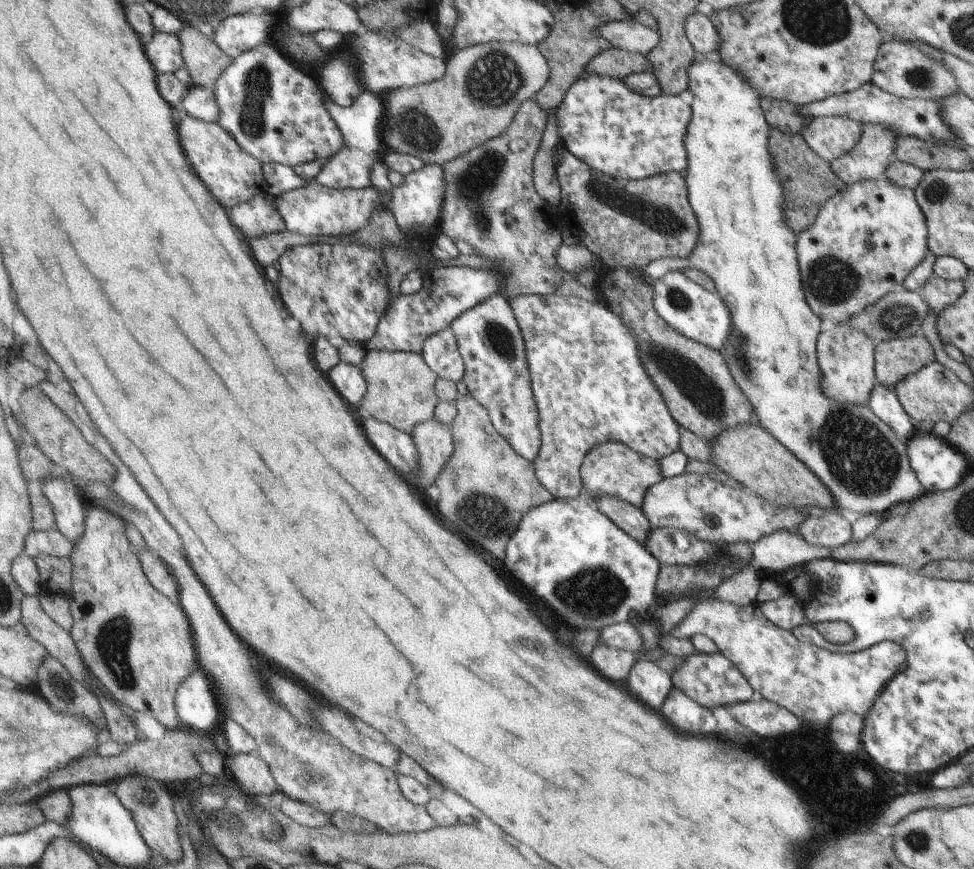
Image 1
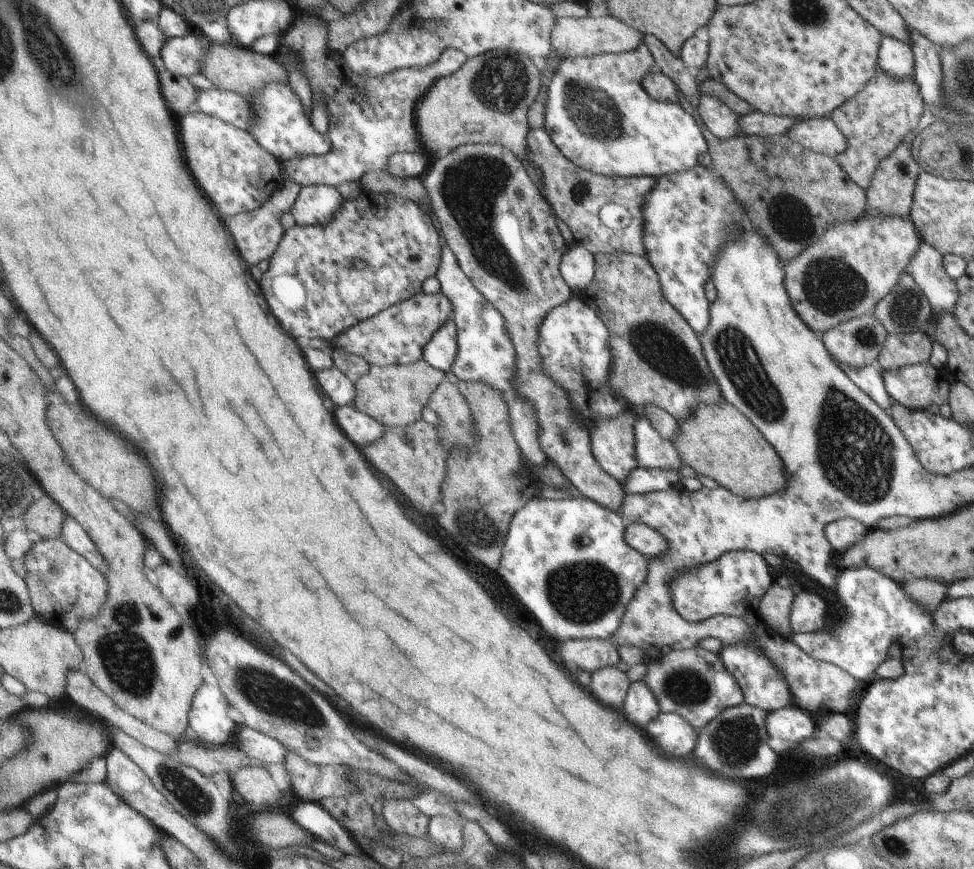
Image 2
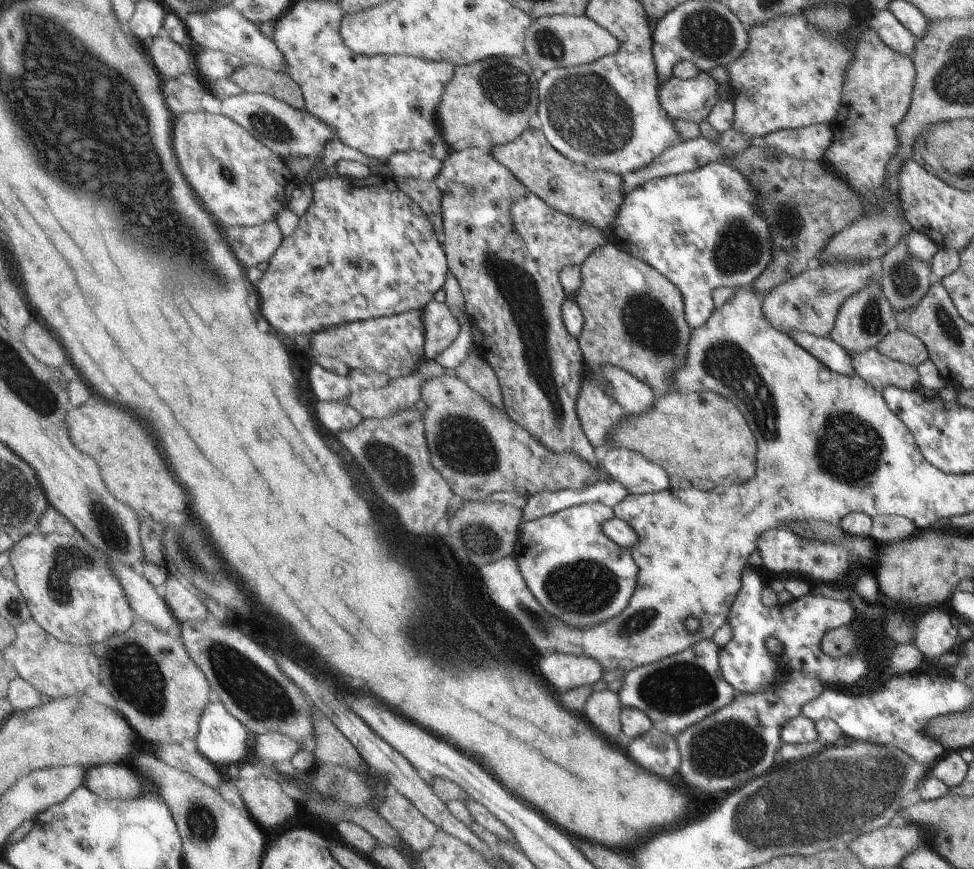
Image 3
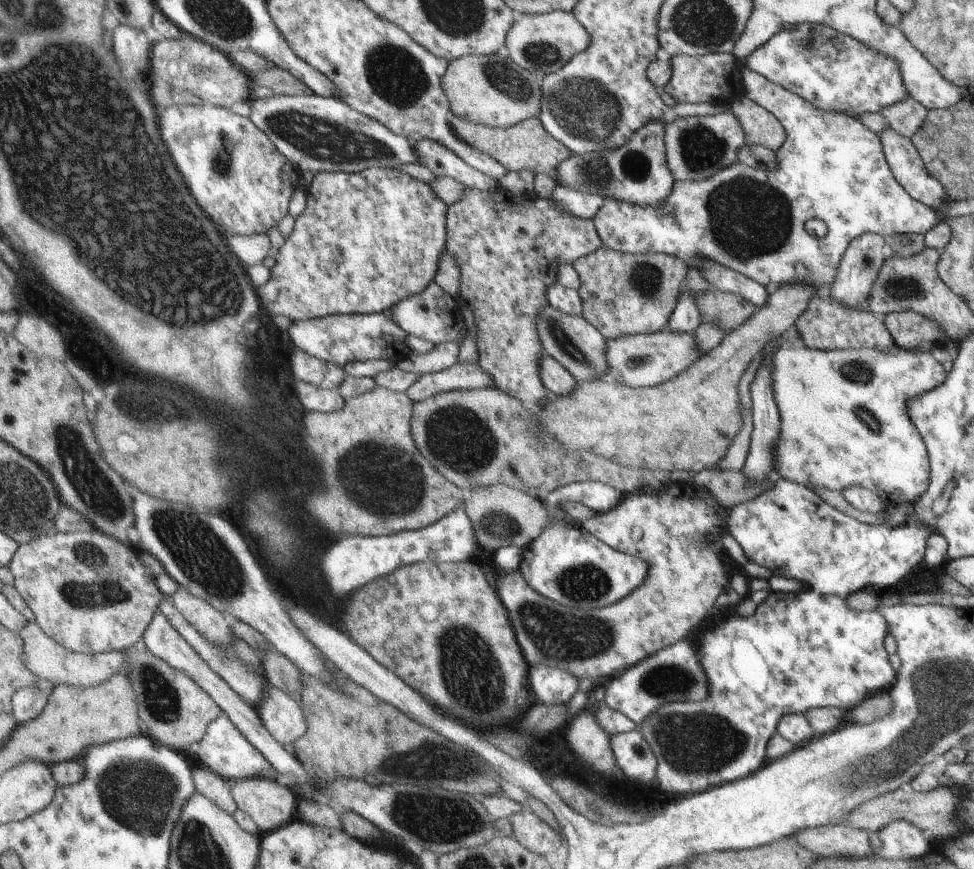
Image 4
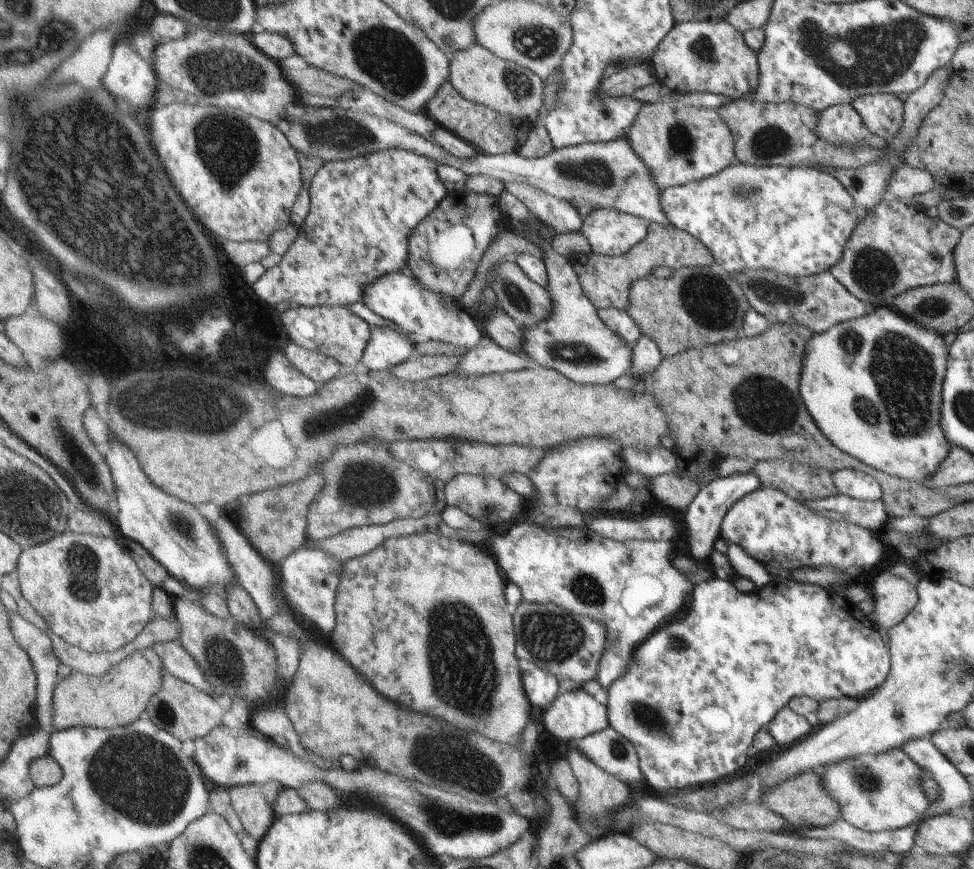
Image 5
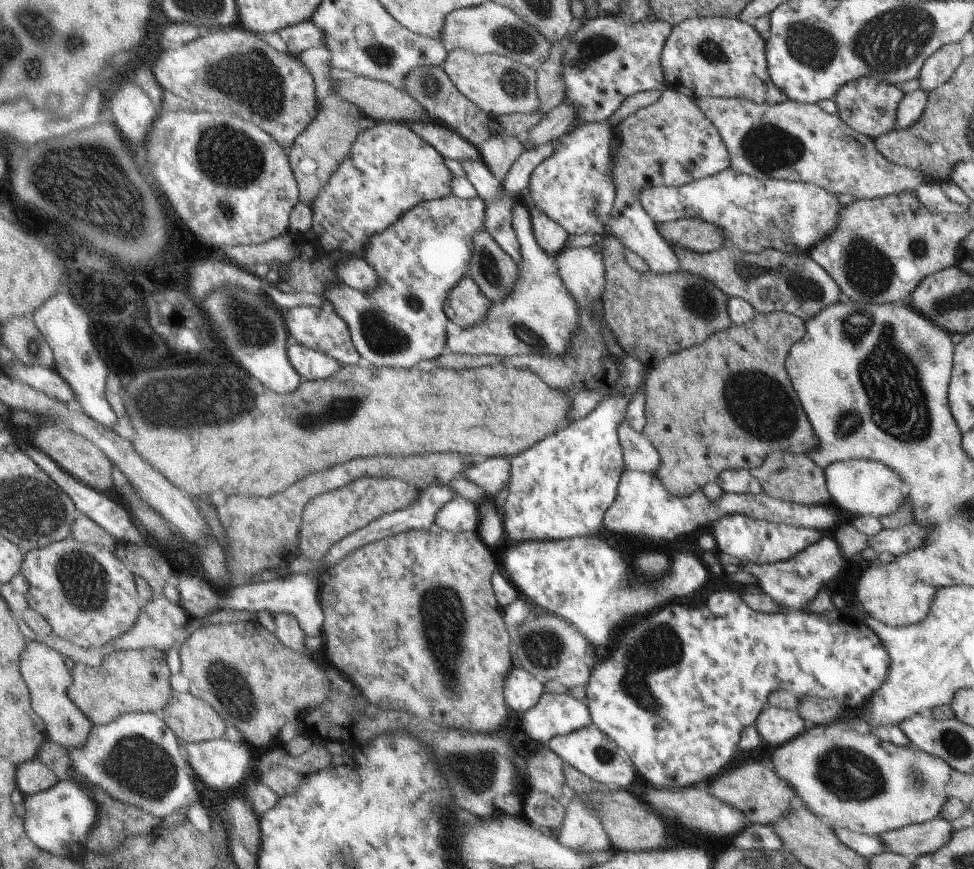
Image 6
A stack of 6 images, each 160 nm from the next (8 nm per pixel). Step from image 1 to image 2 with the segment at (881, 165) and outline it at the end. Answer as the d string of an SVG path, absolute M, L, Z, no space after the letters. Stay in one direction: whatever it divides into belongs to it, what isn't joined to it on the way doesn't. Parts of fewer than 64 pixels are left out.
M878 68L851 99L829 115L846 138L846 147L833 160L859 188L865 190L877 168L876 164L911 132L916 134L921 128L925 118L923 112L924 104L912 76L895 80Z

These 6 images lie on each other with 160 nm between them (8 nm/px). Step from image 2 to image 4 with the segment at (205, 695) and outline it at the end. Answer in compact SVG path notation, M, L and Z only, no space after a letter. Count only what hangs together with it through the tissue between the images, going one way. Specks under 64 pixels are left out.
M228 715L220 716L209 724L204 739L193 750L204 766L228 779L254 779L261 772L274 771L271 761L241 732Z

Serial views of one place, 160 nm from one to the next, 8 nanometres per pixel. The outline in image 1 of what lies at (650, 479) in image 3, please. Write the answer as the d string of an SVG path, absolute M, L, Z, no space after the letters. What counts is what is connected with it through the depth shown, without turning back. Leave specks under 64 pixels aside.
M527 295L518 296L510 300L509 304L511 304L512 312L519 323L520 331L525 332L524 347L529 348L529 364L533 364L532 392L537 392L536 407L541 408L541 456L536 456L537 460L532 460L532 464L535 466L535 475L537 480L540 481L541 486L545 487L555 498L580 498L583 494L580 481L580 464L589 450L599 446L601 443L620 442L628 445L633 451L643 456L651 457L656 461L671 455L673 451L679 450L680 426L673 420L673 416L669 414L669 409L665 406L663 394L657 388L657 384L648 377L647 372L638 359L639 340L637 340L636 334L624 324L619 314L611 312L601 302L593 303L592 301L581 300L571 295Z

